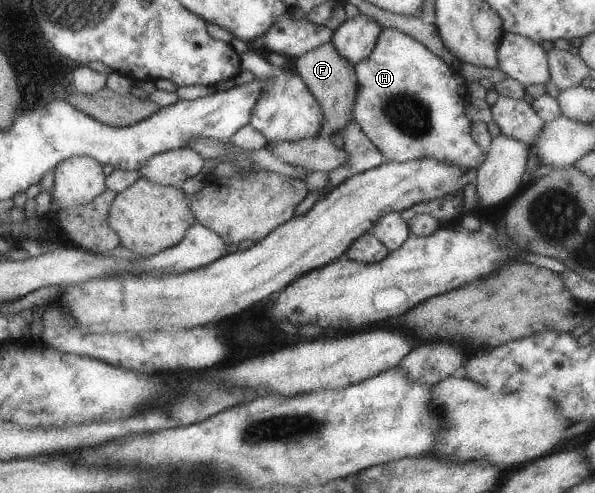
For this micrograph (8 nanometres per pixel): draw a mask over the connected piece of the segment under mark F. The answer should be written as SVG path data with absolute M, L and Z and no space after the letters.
M326 42L298 56L294 62L294 70L320 106L322 124L318 136L329 137L344 130L346 124L353 119L352 109L357 93L357 78L353 66L336 54L331 42Z

